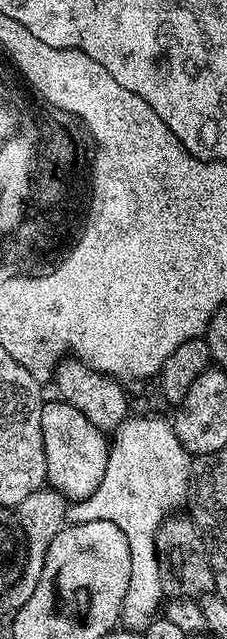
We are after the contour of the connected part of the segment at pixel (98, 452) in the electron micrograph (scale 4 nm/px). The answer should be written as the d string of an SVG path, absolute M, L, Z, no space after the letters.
M49 399L42 406L42 446L46 454L46 480L52 488L72 502L84 500L98 490L98 482L106 474L110 440L82 410L74 410L65 400Z

